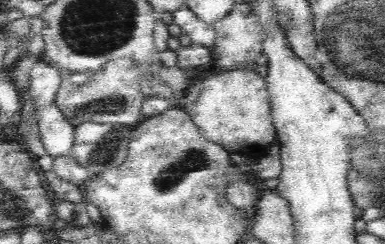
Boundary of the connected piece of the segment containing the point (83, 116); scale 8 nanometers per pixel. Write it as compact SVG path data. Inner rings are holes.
M128 58L111 59L104 63L98 71L88 74L86 83L78 85L70 80L70 73L62 75L62 81L56 95L55 104L62 110L66 119L76 127L78 124L92 121L94 123L109 123L112 125L122 125L132 127L141 121L140 113L142 102L146 99L139 86L139 75L143 69L138 69L136 64Z

